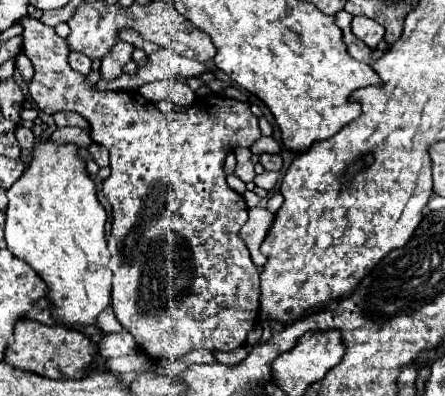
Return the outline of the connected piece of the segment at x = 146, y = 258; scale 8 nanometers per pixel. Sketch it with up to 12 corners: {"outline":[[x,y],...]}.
{"outline":[[22,17],[30,97],[110,151],[112,305],[160,373],[258,323],[262,137],[220,93],[98,91]]}

